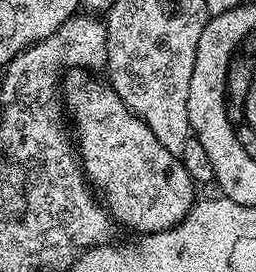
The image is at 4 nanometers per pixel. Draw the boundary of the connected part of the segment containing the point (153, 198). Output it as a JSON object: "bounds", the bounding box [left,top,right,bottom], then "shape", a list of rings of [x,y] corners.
{"bounds":[64,72,196,236],"shape":[[[82,72],[69,73],[64,90],[70,93],[78,128],[76,148],[89,185],[102,193],[111,214],[128,229],[139,230],[142,236],[171,230],[186,219],[196,201],[190,191],[195,185],[192,176],[188,176],[181,157],[168,152],[152,128],[123,104],[109,81],[86,82],[85,76]]]}

